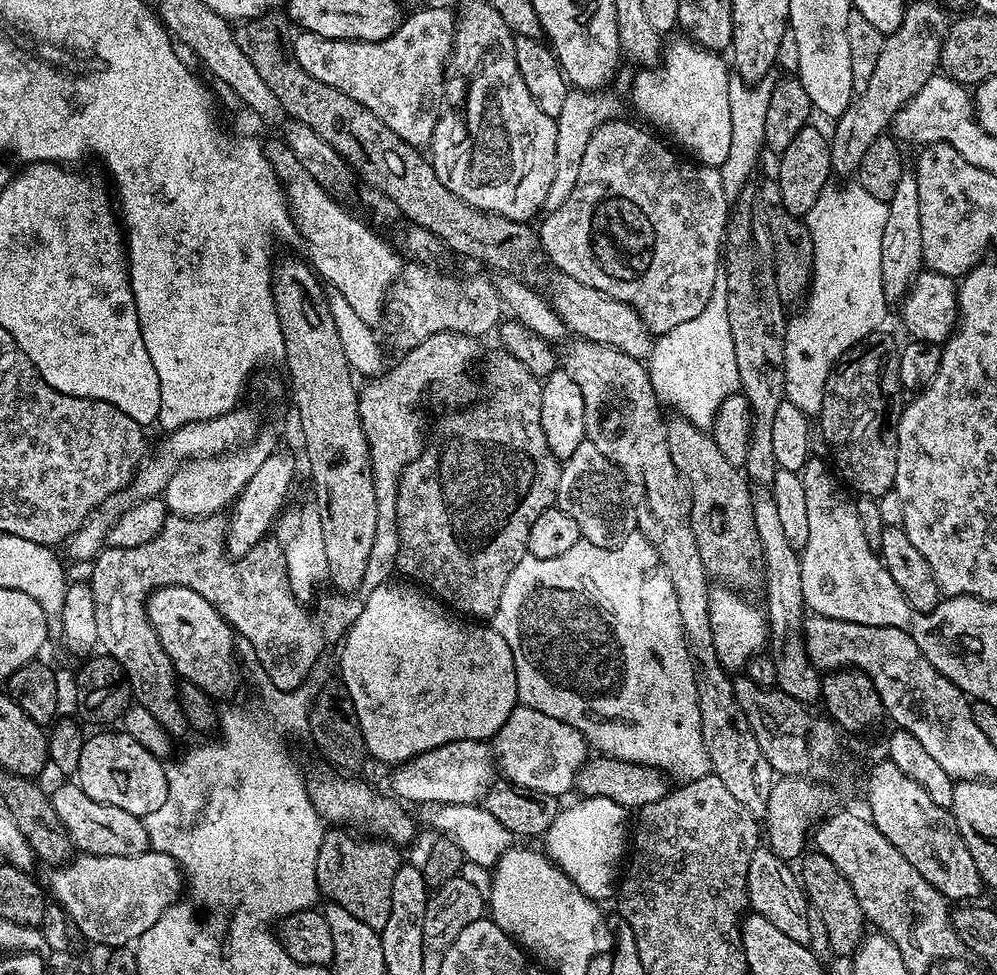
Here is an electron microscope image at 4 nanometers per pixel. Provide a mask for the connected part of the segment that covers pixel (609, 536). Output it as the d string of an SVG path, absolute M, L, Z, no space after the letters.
M586 438L580 443L578 450L574 450L574 454L563 461L555 507L570 514L570 518L578 522L578 530L583 539L603 548L615 548L623 543L634 524L630 496L620 467L610 462L610 458L606 458L606 454L602 454L602 450L598 450L598 446L594 446L594 442Z

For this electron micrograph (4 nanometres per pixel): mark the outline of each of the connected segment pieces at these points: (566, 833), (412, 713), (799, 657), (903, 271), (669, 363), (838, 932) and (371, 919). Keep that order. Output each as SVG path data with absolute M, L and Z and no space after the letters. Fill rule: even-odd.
M585 796L577 804L561 807L550 830L542 838L542 848L549 860L586 894L597 902L611 901L618 892L618 877L630 844L630 824L624 821L626 809L618 802L601 796Z
M389 582L378 586L373 592L364 596L362 614L353 622L343 637L344 649L340 652L340 676L342 687L354 702L354 710L358 714L360 729L364 735L364 746L369 757L381 760L384 764L399 766L406 760L421 756L426 750L434 750L438 746L446 746L455 740L491 741L497 730L510 718L510 714L518 706L516 694L516 671L514 670L514 654L510 654L510 646L506 646L506 638L498 634L495 628L480 622L469 622L459 615L453 614L437 597L407 583Z
M760 490L755 493L752 509L754 510L754 530L758 530L758 542L762 542L764 555L764 587L768 592L766 603L766 619L770 633L770 652L776 663L776 680L779 691L793 696L801 704L811 705L820 700L821 673L804 646L804 622L806 607L802 590L801 553L790 546L786 533L782 531L782 521L778 514L778 506L774 506L771 491ZM780 683L780 684L779 684Z
M906 170L894 189L894 198L886 201L888 217L882 230L882 290L889 302L903 301L913 278L922 271L922 218L918 218L918 182L916 173Z
M722 274L716 277L714 291L702 314L655 339L646 367L658 402L674 408L677 415L694 425L711 427L722 402L740 389L740 371L730 333L726 282Z
M815 850L805 851L799 857L798 879L804 888L804 895L807 896L808 903L817 905L819 912L823 915L833 953L837 957L851 957L866 935L864 911L858 898L854 898L854 886L850 886L850 882L842 874L842 870L838 870L838 866L834 866L834 862L830 862L830 858L826 858L826 854Z
M332 826L322 838L322 850L318 850L316 886L321 897L342 906L354 914L358 922L366 922L380 933L390 918L390 898L394 894L394 874L398 874L402 863L401 849L379 838L355 840L351 831Z

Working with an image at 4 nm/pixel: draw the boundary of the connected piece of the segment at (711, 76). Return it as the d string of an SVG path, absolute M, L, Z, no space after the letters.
M687 38L679 39L663 49L664 65L657 72L637 74L632 100L649 120L647 123L665 128L693 161L719 168L730 154L730 68L723 55L701 48Z

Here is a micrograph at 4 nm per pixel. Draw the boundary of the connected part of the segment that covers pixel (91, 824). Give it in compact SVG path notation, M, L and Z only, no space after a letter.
M60 782L50 795L54 814L58 816L73 849L85 856L133 856L149 851L148 835L141 817L118 810L118 806L106 806L106 802L94 802L75 782Z

